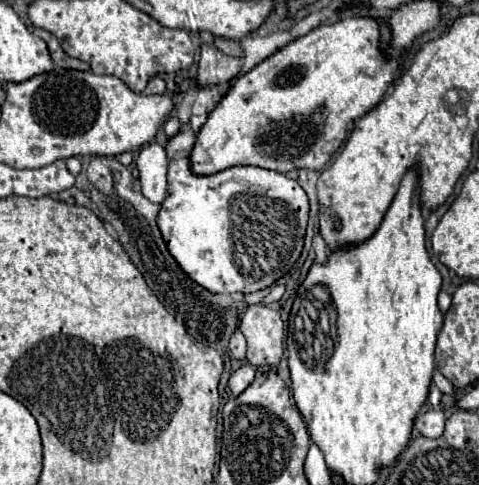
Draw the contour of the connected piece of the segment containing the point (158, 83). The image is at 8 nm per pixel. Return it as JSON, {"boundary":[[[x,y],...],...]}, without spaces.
{"boundary":[[[153,77],[143,89],[143,95],[161,95],[163,91],[165,91],[165,81],[161,77]]]}

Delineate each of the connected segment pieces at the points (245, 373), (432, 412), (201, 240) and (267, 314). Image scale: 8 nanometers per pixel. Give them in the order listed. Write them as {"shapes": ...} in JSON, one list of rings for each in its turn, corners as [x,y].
{"shapes":[[[[243,365],[243,367],[239,367],[229,377],[229,383],[227,385],[229,385],[229,389],[231,389],[233,395],[239,395],[239,393],[243,393],[253,383],[253,379],[255,379],[255,369],[251,365]]],[[[429,409],[425,413],[421,413],[415,421],[415,429],[429,439],[441,437],[445,431],[445,415],[441,409]]],[[[179,157],[175,161],[169,163],[169,175],[167,175],[167,199],[161,203],[161,211],[157,215],[157,227],[163,235],[163,241],[169,249],[169,253],[173,255],[173,259],[179,263],[179,267],[195,281],[199,283],[203,289],[211,291],[211,293],[255,293],[261,289],[267,289],[269,285],[273,285],[277,279],[281,279],[299,259],[301,251],[303,251],[303,237],[305,237],[305,227],[307,227],[307,217],[309,217],[309,201],[307,201],[307,193],[303,191],[303,187],[295,181],[289,179],[283,173],[277,171],[269,171],[269,169],[261,169],[261,167],[231,167],[225,169],[221,173],[215,175],[207,175],[207,177],[197,177],[191,173],[189,167],[189,157]]],[[[253,305],[245,311],[241,333],[247,339],[247,359],[251,365],[277,365],[283,355],[285,325],[279,311],[265,305]]]]}

